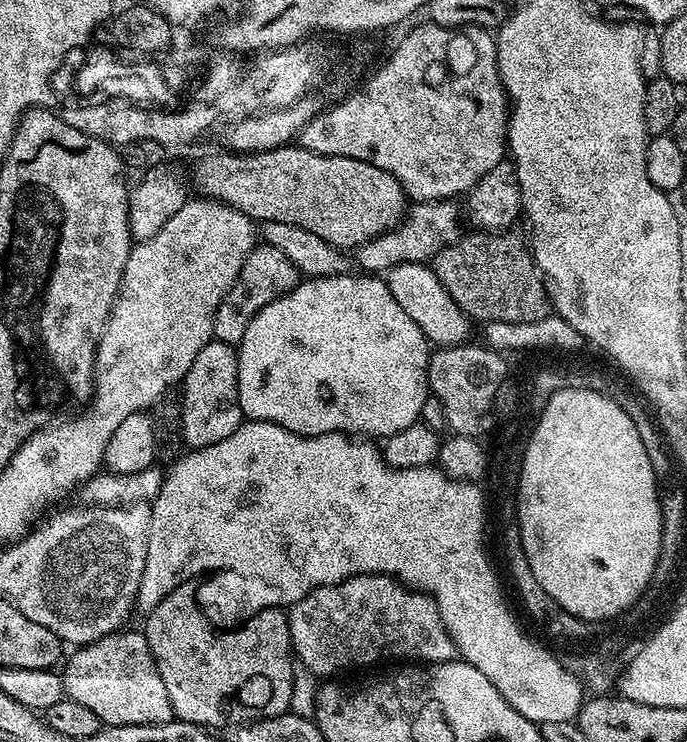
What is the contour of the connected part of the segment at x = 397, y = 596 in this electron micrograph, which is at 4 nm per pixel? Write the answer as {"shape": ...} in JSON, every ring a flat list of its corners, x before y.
{"shape":[[375,574,351,576,349,580,344,580,340,584,316,588,291,605,288,616,288,638,295,659,299,663,301,660,314,675,324,676,320,678,331,677,328,676,331,672,340,672,343,668,360,668,364,660,372,664,383,656,397,656,400,660,416,660,412,662,430,665,443,664,457,655,431,596,406,588,400,581,393,580,390,576]]}

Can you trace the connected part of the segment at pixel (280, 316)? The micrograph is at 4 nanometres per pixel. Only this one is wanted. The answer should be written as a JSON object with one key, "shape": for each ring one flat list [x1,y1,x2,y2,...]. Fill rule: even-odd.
{"shape":[[376,274,318,276,301,279,300,283,283,296,276,297,254,314,246,326,238,345,238,394,240,395,241,413,249,421,265,420,268,424,277,424,298,436,322,436,331,432,359,434,364,438,387,438,406,430,406,426,421,419,423,404,430,395,428,387,428,361,430,359,430,342,424,337,424,331,416,325,414,318,406,314,402,306,390,294,387,279]]}

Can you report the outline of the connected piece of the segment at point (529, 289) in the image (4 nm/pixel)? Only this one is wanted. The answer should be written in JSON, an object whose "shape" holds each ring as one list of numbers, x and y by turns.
{"shape":[[516,230,472,235,476,236,465,235,456,243,448,244,430,261,432,271,450,298,454,298,469,317,477,316,484,322,534,323,549,316,545,281,525,237,523,240]]}

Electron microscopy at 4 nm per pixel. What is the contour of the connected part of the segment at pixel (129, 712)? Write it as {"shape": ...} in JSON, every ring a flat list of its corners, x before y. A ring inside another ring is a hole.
{"shape":[[121,630,75,649,62,671,65,697,98,714,101,725,159,724,173,719,166,686,143,631]]}

